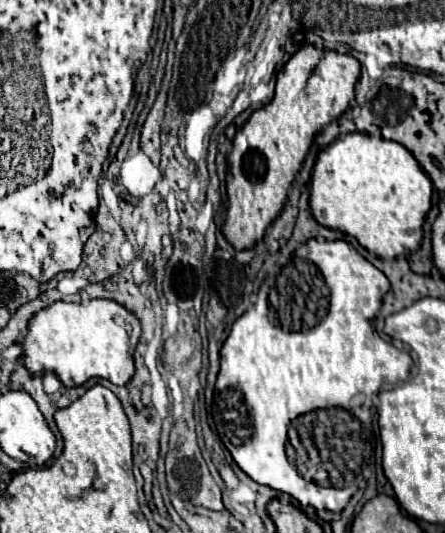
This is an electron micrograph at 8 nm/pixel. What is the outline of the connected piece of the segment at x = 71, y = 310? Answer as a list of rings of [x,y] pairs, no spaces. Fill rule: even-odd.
[[[90,299],[84,303],[64,303],[56,301],[50,307],[42,309],[36,313],[22,339],[22,361],[30,377],[38,377],[44,373],[56,373],[58,379],[62,381],[64,387],[80,387],[86,383],[90,377],[102,377],[108,379],[114,385],[126,385],[130,377],[134,375],[134,365],[132,365],[132,343],[136,349],[136,343],[140,339],[140,323],[138,319],[126,311],[122,305],[116,301],[108,299]]]

